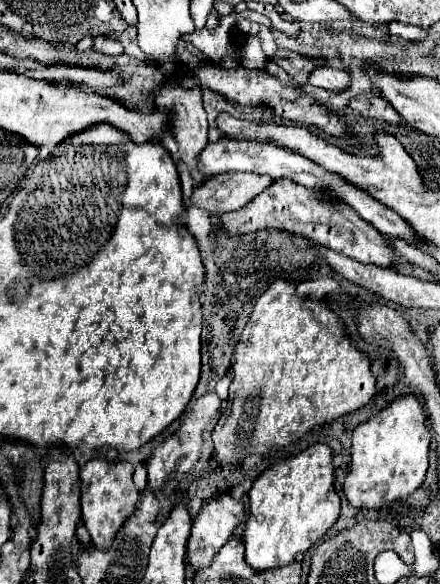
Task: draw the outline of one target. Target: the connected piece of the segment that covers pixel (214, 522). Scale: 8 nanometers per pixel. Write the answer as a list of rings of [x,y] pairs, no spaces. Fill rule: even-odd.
[[[229,491],[203,503],[199,515],[193,519],[191,537],[187,543],[187,557],[193,567],[207,567],[215,551],[219,551],[233,529],[245,519],[245,503],[233,499]]]

